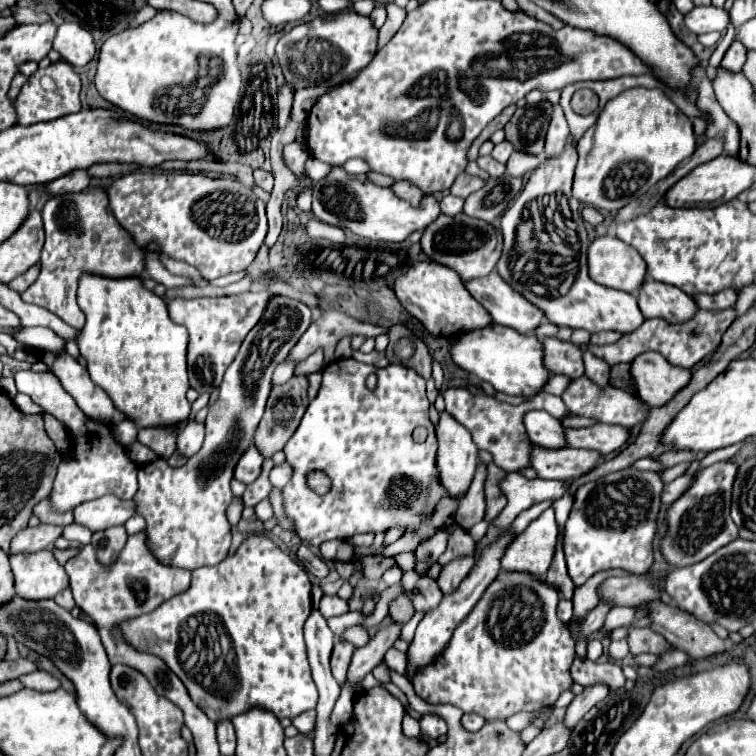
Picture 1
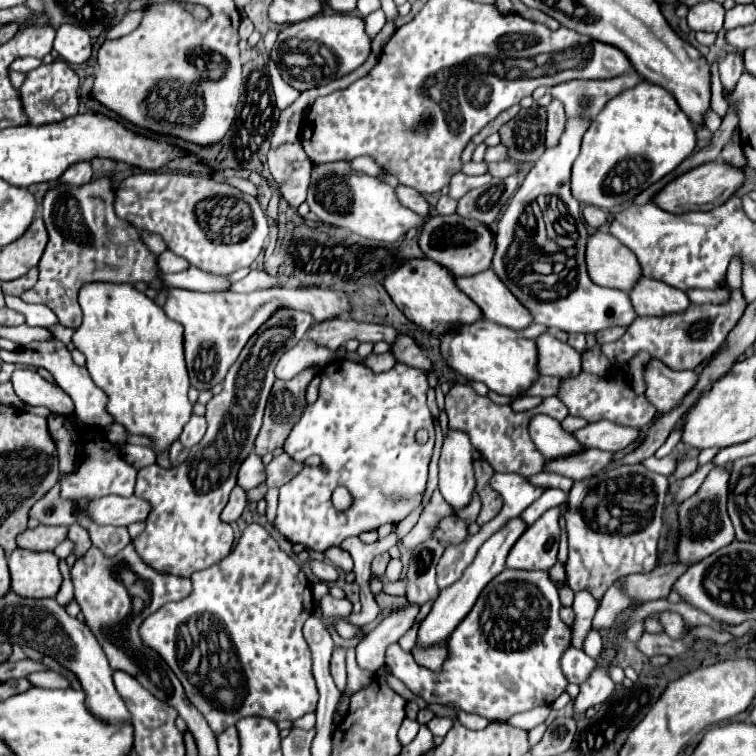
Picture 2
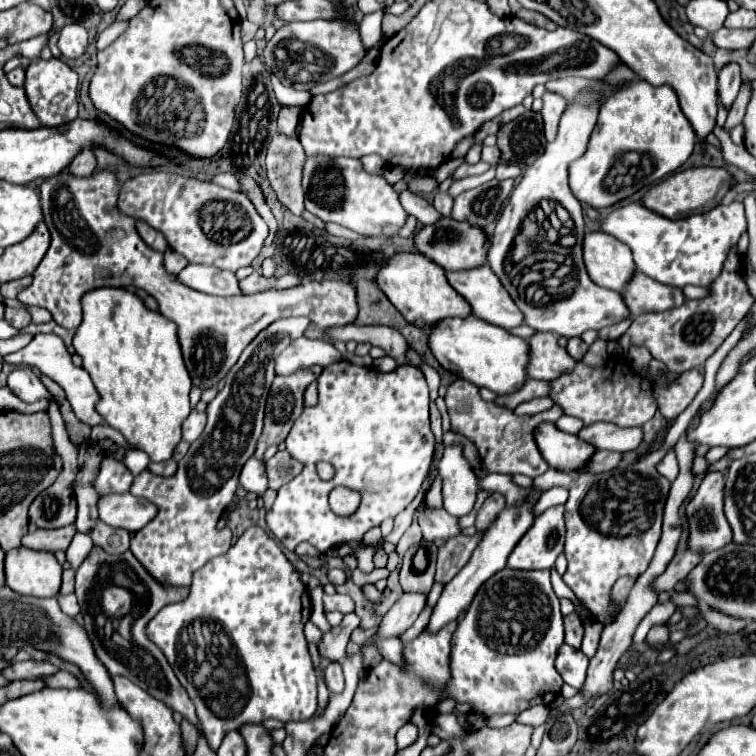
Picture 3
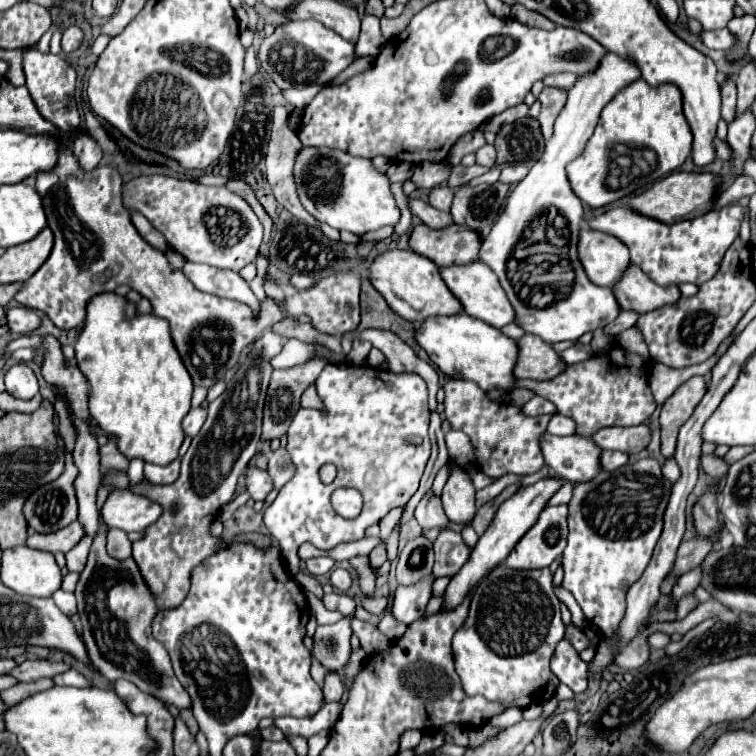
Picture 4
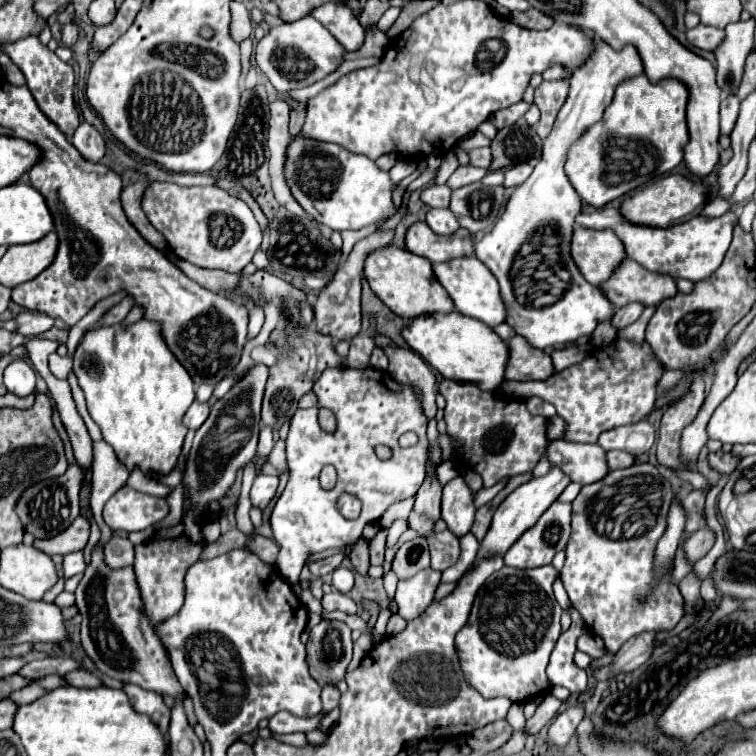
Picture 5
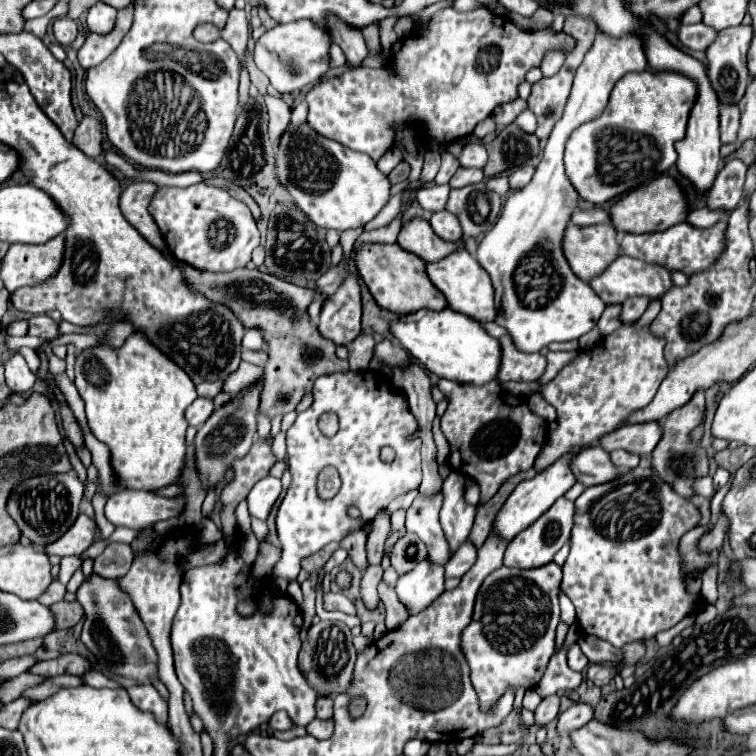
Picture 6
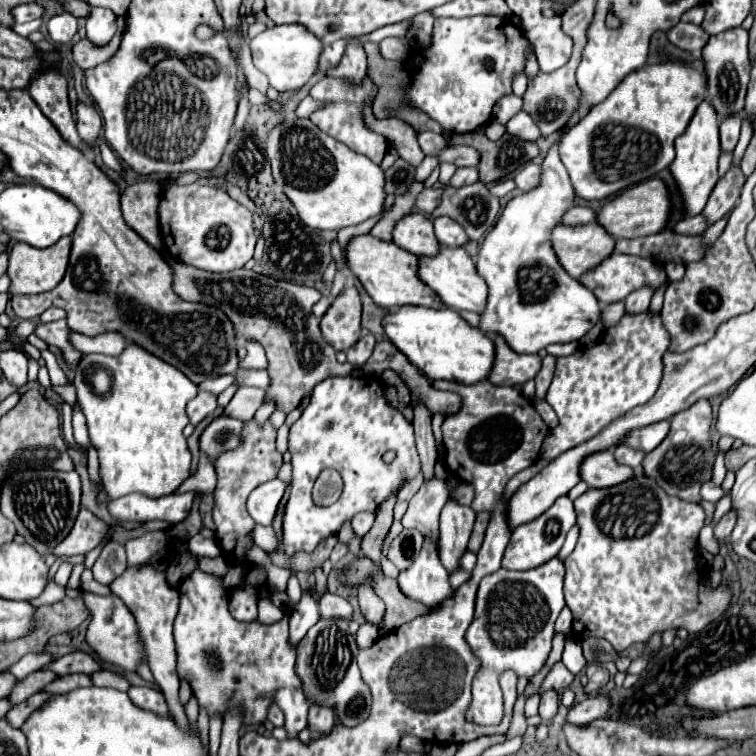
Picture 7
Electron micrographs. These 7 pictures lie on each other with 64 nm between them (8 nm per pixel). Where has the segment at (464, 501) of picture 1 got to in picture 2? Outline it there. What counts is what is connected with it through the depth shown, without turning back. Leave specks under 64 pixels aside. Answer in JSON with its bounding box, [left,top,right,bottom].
[457,490,481,526]

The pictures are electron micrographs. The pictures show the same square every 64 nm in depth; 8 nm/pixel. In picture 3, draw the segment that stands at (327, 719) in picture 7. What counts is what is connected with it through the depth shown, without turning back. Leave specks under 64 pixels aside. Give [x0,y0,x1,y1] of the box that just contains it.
[326,664,344,694]

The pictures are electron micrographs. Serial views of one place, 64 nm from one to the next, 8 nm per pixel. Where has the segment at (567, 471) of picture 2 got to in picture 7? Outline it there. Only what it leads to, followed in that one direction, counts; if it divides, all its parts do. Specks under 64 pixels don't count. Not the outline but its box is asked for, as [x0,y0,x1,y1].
[614,446,646,468]

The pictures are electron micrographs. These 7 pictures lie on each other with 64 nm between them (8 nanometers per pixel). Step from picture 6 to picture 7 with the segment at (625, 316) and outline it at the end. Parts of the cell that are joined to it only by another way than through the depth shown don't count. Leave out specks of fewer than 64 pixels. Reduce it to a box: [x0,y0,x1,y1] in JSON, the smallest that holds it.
[626,286,654,312]

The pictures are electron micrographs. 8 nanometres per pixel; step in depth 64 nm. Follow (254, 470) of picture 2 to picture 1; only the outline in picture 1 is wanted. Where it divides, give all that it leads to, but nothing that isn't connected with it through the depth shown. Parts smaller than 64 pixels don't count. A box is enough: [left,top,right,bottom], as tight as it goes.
[234,446,262,486]

